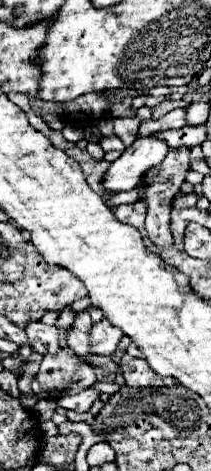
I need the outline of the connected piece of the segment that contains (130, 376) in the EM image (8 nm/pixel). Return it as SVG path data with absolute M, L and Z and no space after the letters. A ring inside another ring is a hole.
M124 355L120 361L120 369L124 373L128 387L174 387L178 381L174 377L160 377L150 369L150 365L144 359L136 359L130 355Z

